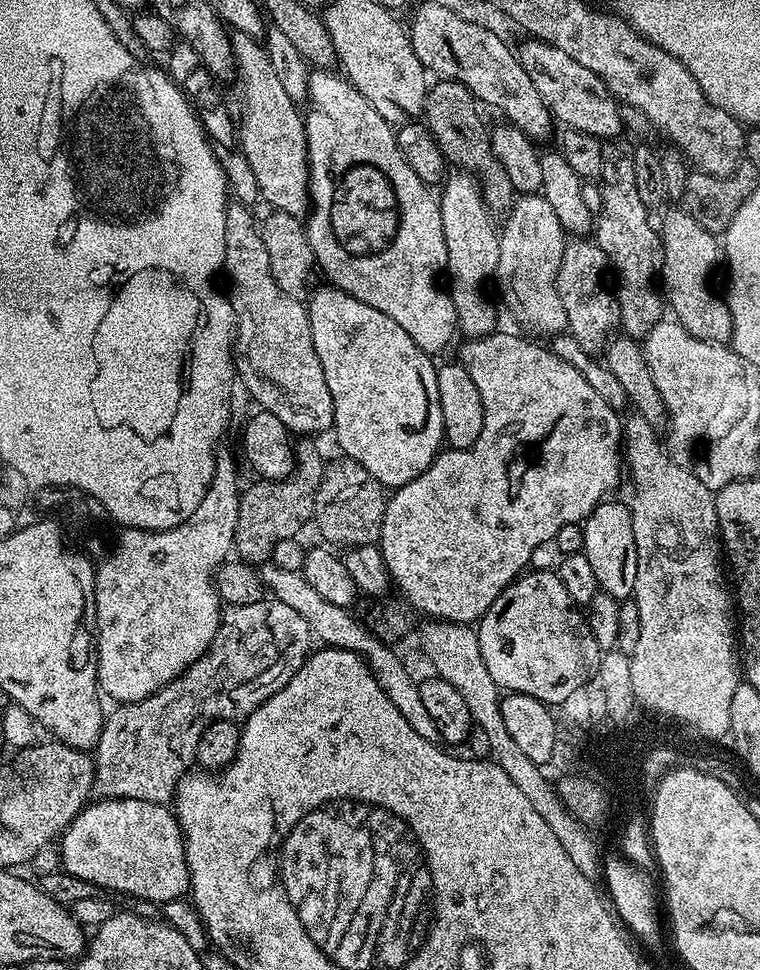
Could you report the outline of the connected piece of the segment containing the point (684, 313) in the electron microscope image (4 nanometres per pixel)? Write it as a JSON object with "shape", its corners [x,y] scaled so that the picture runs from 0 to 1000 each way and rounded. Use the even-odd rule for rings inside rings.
{"shape":[[[884,212],[872,223],[879,227],[879,231],[867,228],[866,238],[868,249],[879,247],[879,272],[871,270],[868,275],[868,289],[871,290],[871,301],[876,306],[878,316],[884,318],[883,325],[888,327],[899,338],[908,345],[918,347],[920,351],[939,351],[953,353],[963,344],[963,323],[958,321],[957,312],[941,313],[937,310],[937,301],[932,298],[932,284],[937,280],[937,275],[950,264],[950,252],[938,240],[933,239],[926,243],[922,232],[916,235],[918,228],[911,231],[914,225],[908,224],[904,213]]]}

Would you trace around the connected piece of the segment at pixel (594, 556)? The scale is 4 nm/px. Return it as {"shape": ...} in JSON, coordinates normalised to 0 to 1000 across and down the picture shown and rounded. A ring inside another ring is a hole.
{"shape":[[[801,513],[775,530],[766,543],[768,570],[776,575],[789,609],[814,620],[828,618],[836,611],[839,596],[839,563],[834,559],[830,523],[825,519],[814,520],[811,513]]]}

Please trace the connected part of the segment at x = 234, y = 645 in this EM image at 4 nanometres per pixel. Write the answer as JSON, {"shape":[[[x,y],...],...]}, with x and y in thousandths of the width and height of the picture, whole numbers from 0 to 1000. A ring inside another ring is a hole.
{"shape":[[[362,616],[329,621],[329,625],[296,626],[276,666],[233,701],[226,701],[180,726],[154,729],[154,734],[141,739],[137,753],[132,756],[132,766],[124,775],[125,811],[133,816],[130,820],[150,825],[191,825],[199,829],[220,830],[230,822],[237,803],[249,799],[258,788],[261,765],[266,765],[270,753],[288,742],[325,742],[332,735],[326,730],[326,705],[337,703],[363,687],[371,687],[371,693],[376,691],[371,701],[382,703],[382,699],[387,699],[387,691],[393,691],[405,679],[405,663],[412,663],[412,660],[403,638]]]}

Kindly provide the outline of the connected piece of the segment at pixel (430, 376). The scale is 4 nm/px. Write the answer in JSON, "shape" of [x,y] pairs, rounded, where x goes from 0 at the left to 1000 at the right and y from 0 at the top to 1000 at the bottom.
{"shape":[[[445,295],[430,296],[418,298],[416,302],[412,300],[404,306],[403,316],[408,332],[408,344],[413,348],[413,361],[418,361],[418,369],[424,373],[424,386],[429,386],[429,398],[434,398],[434,410],[439,414],[442,454],[447,457],[449,464],[453,465],[449,467],[457,473],[475,478],[497,498],[505,500],[507,504],[528,503],[534,497],[554,491],[572,476],[574,471],[582,465],[582,459],[586,457],[582,419],[576,414],[575,376],[568,375],[570,368],[564,364],[557,363],[545,353],[545,348],[539,348],[539,344],[534,344],[534,340],[529,340],[529,336],[524,336],[524,332],[518,332],[518,328],[503,324],[503,320],[492,320],[492,315],[466,307],[459,301],[451,301]]]}

